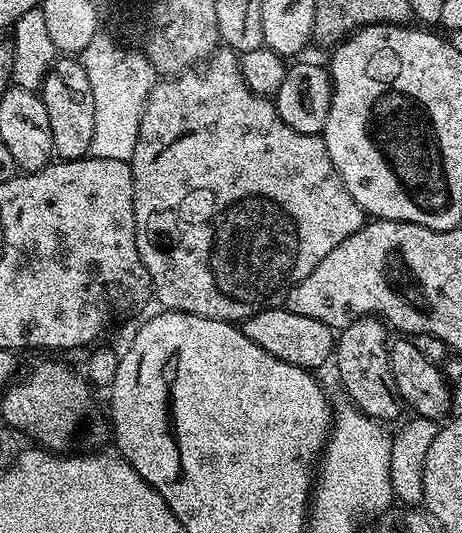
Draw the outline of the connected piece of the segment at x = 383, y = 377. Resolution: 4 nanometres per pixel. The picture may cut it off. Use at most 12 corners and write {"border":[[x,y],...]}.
{"border":[[385,322],[335,337],[346,398],[382,423],[403,410]]}

